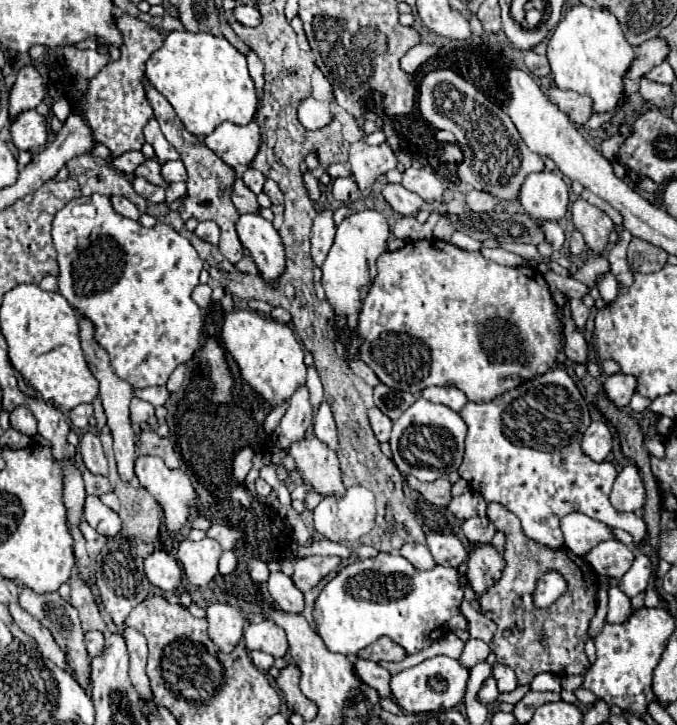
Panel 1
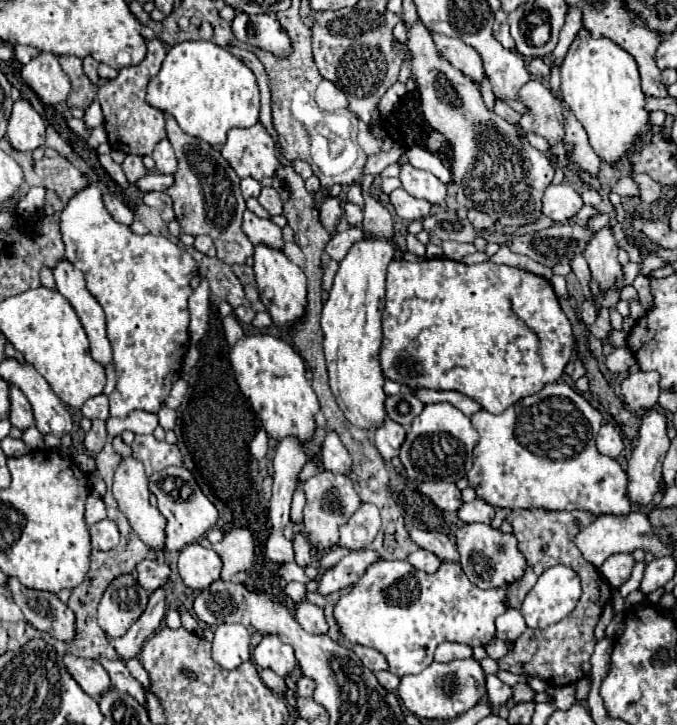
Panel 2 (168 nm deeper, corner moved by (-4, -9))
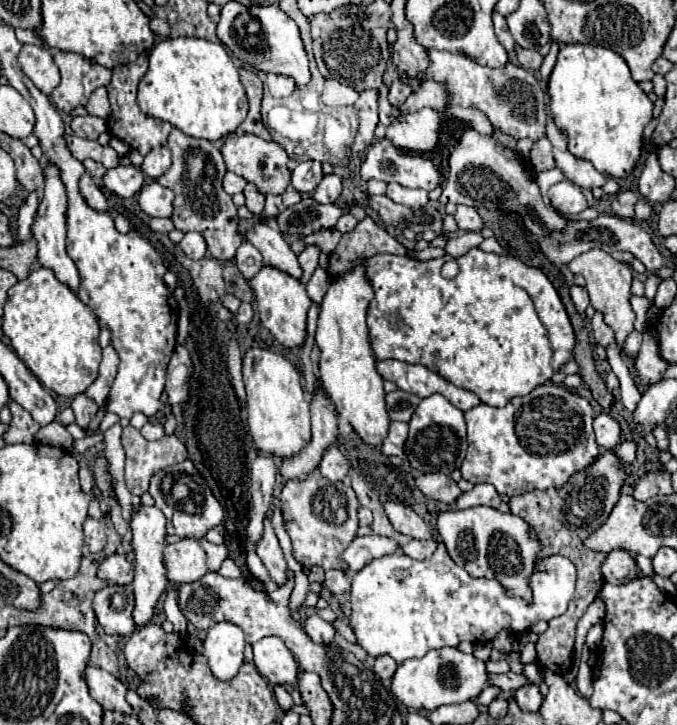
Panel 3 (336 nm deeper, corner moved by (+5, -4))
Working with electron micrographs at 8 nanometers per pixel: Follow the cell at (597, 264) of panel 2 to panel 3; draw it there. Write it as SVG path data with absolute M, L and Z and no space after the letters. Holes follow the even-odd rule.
M590 249L590 251L582 253L580 257L572 259L568 263L568 269L572 273L580 273L586 279L586 289L590 293L590 305L604 313L604 321L616 333L616 341L624 343L626 335L630 331L634 331L634 317L636 317L630 307L630 297L632 297L632 293L630 293L630 283L632 283L630 265L612 259L612 255L606 253L604 249Z

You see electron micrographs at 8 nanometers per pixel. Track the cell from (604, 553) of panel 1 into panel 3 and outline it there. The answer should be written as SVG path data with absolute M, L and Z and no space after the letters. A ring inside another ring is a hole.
M610 551L602 563L602 575L608 583L626 583L636 575L636 561L628 551Z

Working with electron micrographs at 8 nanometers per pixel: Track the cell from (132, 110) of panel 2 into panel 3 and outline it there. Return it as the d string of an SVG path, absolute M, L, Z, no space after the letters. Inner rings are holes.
M142 53L136 61L132 63L124 63L124 65L118 65L112 69L112 81L110 85L106 87L108 89L108 99L110 99L110 107L112 107L112 113L106 121L108 125L108 133L112 137L118 137L120 141L124 141L126 145L130 145L132 149L140 151L142 155L146 155L152 147L160 147L160 145L166 145L166 139L168 139L168 133L172 129L170 123L164 123L164 121L158 121L156 117L146 117L140 107L138 107L138 101L136 101L136 91L138 91L138 83L140 79L146 75L148 71L148 55Z

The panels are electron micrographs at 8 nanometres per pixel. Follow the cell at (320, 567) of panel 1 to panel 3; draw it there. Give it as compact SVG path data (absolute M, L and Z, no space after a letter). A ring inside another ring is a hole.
M366 535L366 537L356 537L350 547L342 551L342 561L346 563L346 571L356 573L364 565L368 565L376 557L392 555L396 553L398 543L388 539L388 537L378 537L378 535Z

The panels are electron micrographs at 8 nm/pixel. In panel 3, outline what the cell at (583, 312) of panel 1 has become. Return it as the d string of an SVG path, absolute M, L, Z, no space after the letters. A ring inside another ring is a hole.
M570 287L570 297L572 297L572 301L574 301L574 305L576 305L576 311L580 313L580 315L584 315L584 311L586 311L586 307L590 305L590 299L588 299L588 293L586 293L586 289L584 287Z

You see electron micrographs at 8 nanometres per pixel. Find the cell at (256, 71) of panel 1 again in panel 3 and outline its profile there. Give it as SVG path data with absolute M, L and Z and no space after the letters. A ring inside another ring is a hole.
M226 137L222 145L222 157L226 161L228 171L234 171L236 175L244 177L246 181L252 181L264 195L266 193L282 193L286 185L290 183L290 171L286 167L288 155L282 153L282 147L274 141L264 141L260 137Z

